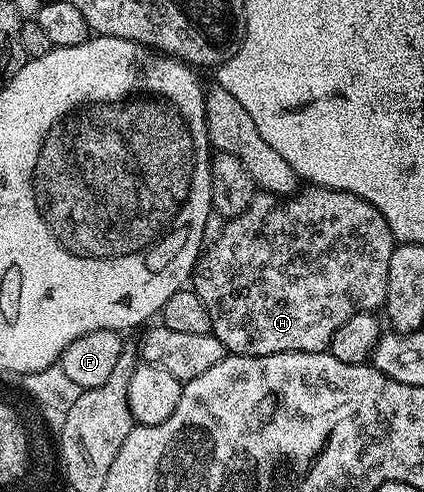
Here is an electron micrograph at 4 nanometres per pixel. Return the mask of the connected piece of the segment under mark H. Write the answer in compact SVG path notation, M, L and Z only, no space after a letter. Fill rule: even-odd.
M314 185L304 186L290 197L276 197L266 193L256 194L255 199L236 219L228 219L222 224L219 236L210 240L209 246L200 254L193 272L193 289L201 301L205 301L205 309L209 309L211 334L227 347L232 355L272 355L286 351L327 351L331 345L333 333L362 311L378 312L387 302L387 274L389 273L389 257L395 252L397 241L389 229L389 225L377 208L369 205L361 197L344 191L334 191L328 187Z

